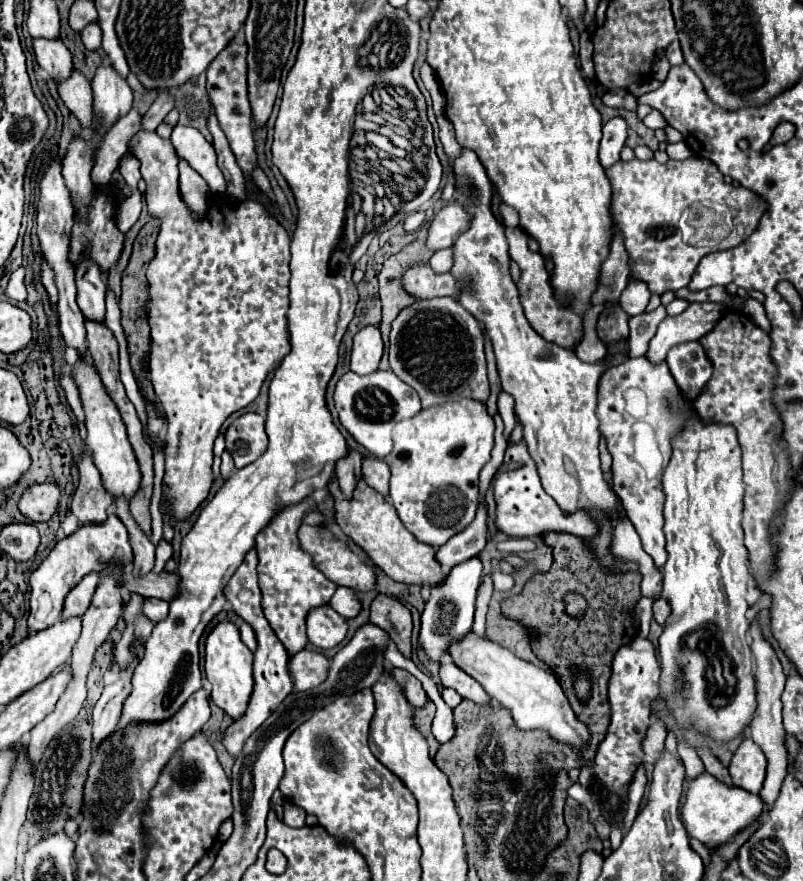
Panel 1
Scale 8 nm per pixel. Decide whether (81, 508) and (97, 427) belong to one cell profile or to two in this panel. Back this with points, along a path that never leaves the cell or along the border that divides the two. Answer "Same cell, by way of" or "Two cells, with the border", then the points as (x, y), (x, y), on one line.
Two cells, with the border (87, 445), (89, 445), (90, 450), (93, 452), (93, 461), (101, 472), (102, 482), (109, 489), (109, 493), (115, 497)

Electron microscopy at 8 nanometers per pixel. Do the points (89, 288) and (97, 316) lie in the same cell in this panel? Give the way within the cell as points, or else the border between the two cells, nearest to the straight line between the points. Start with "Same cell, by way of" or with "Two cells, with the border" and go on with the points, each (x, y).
Same cell, by way of (97, 309)

